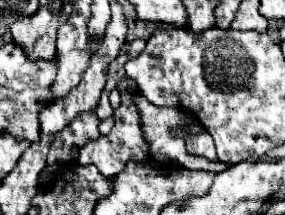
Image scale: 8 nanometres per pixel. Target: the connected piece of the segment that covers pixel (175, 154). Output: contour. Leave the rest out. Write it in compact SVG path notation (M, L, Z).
M135 96L135 104L141 112L141 122L143 122L143 136L149 142L151 148L151 158L157 162L171 162L171 164L179 164L185 168L197 168L197 170L209 170L209 172L223 172L225 166L220 160L207 160L207 158L197 158L185 152L186 131L183 126L197 122L191 116L181 114L177 108L157 108L151 102L147 102L143 96Z

